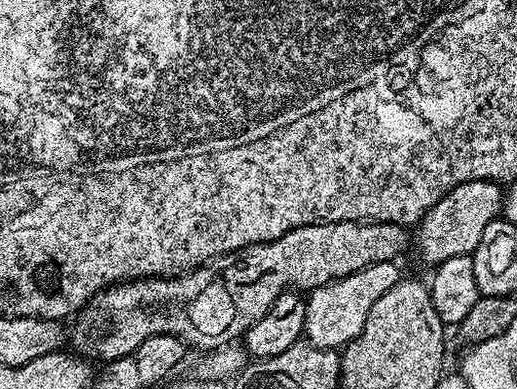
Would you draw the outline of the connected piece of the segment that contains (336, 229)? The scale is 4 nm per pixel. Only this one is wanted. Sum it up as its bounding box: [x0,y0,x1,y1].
[69,222,409,364]

